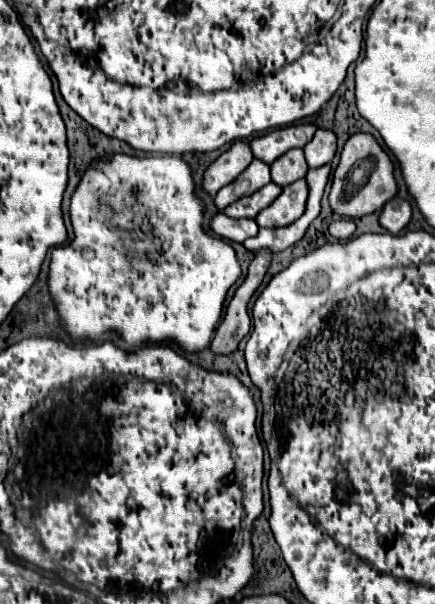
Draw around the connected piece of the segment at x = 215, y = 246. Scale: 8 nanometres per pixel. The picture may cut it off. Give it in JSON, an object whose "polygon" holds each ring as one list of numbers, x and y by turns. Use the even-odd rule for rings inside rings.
{"polygon":[[117,154,110,164,101,165,99,170,86,170,71,197,70,218,72,226,74,226,74,240,66,248,56,248,52,252,48,274,49,292,54,300,54,306,58,310,60,326,66,330,66,334,74,342,78,342,78,340,98,340,98,338,104,338,106,334,118,334,120,340,130,348,142,348,146,344,160,344,160,342,174,342,184,352,192,352,192,354,198,354,204,348,208,348,210,340,214,338,214,330,216,330,216,326,222,318,226,294,228,294,230,286,234,286,244,276,244,272,240,268,240,262,238,262,238,256,236,256,236,250,232,248,232,244,228,240,218,238,218,236,204,230,204,224,202,224,204,222,204,210,206,210,206,204,196,196,192,166,184,158,182,160,150,160,150,158,126,157,126,154],[128,230,131,230,131,233,138,234,140,239,144,234,150,234,150,232,156,234,156,238,160,240,160,248,162,248,162,252,156,254,156,262,158,262,156,268,144,270,144,274,140,274,133,268,130,257,123,249,128,244,124,240,132,238,132,236,128,236]]}

